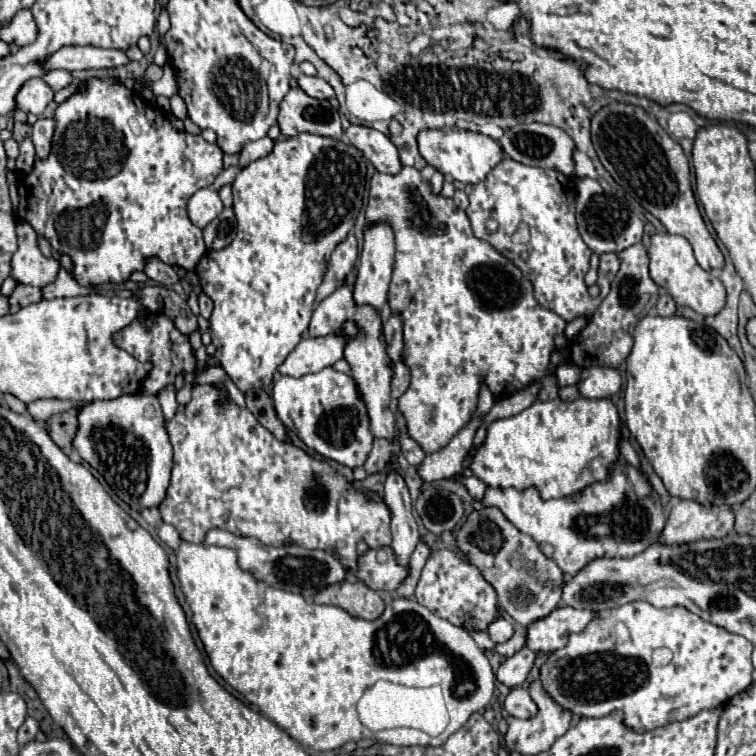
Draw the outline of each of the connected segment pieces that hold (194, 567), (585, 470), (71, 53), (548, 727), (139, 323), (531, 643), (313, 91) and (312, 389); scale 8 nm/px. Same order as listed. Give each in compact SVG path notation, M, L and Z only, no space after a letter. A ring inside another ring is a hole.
M182 541L176 549L176 559L182 591L192 607L194 625L216 673L238 693L242 693L248 703L258 707L260 713L264 713L292 739L296 739L306 751L332 751L348 741L356 743L360 739L376 739L400 747L442 745L468 721L472 713L482 711L492 699L496 677L484 651L478 649L464 627L456 627L450 621L436 617L416 599L396 597L392 603L386 605L384 613L378 619L366 621L352 617L342 607L310 603L302 595L264 587L264 583L252 579L252 575L236 567L236 553L226 547L204 547ZM378 679L408 687L430 687L432 683L442 685L450 711L450 725L446 727L446 731L438 737L430 737L422 731L410 729L394 729L376 735L366 731L358 719L356 703L362 693Z
M578 397L576 401L564 403L562 399L554 401L534 401L522 413L492 421L486 429L486 439L480 447L472 449L470 455L470 469L472 475L484 481L490 487L514 487L524 489L530 485L540 487L544 499L556 499L560 495L572 495L582 491L588 483L608 479L610 467L618 461L618 411L610 399L584 399Z
M68 45L52 53L46 61L42 61L42 67L46 71L50 69L66 69L66 71L78 71L78 69L102 69L102 67L116 67L128 63L128 57L120 49L102 49L102 47L80 47L80 45Z
M534 681L528 691L538 705L538 715L532 719L508 717L504 741L508 751L518 751L520 755L538 755L548 751L548 747L552 747L552 743L564 735L564 731L568 731L574 715L562 707L556 707L556 703L544 695L540 683Z
M144 309L136 321L132 321L128 327L116 331L112 339L114 339L116 347L128 351L136 361L152 363L150 373L142 381L142 393L146 393L146 395L156 395L162 389L166 389L168 385L172 385L174 377L178 373L186 375L186 373L196 371L196 355L188 341L188 335L180 333L176 329L176 325L172 323L172 319L168 319L166 315L158 315L158 313Z
M556 607L550 615L536 619L526 627L526 647L536 653L550 653L564 643L568 635L582 631L592 621L594 611L576 611L572 607Z
M298 75L298 85L300 85L300 89L306 91L310 97L316 97L316 99L332 99L332 97L334 97L334 89L332 89L322 77Z
M326 367L318 373L308 373L302 377L280 375L274 381L272 401L278 419L284 423L284 427L294 431L308 449L320 453L326 459L334 459L336 463L346 467L364 465L364 459L372 449L374 435L370 431L366 403L350 375L340 373L334 367ZM332 421L340 423L340 427L332 429L328 425Z

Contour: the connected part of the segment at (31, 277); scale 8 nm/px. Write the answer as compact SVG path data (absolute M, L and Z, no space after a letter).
M18 221L16 233L18 251L12 257L12 277L18 283L28 283L34 287L46 287L54 283L60 271L60 261L40 253L38 235L30 223Z

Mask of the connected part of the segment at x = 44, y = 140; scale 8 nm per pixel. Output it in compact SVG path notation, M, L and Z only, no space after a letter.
M38 119L32 127L32 141L34 141L34 147L36 147L38 159L48 159L48 155L50 155L54 125L56 125L54 119Z

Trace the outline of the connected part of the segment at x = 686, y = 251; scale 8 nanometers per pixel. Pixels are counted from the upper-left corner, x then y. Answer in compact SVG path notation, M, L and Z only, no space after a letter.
M654 233L650 237L650 247L648 247L648 257L650 257L650 277L656 285L664 287L668 295L678 305L686 305L694 309L700 315L716 315L724 307L726 291L720 279L712 277L708 271L704 271L692 253L692 245L680 237L680 235L670 235L670 233Z

